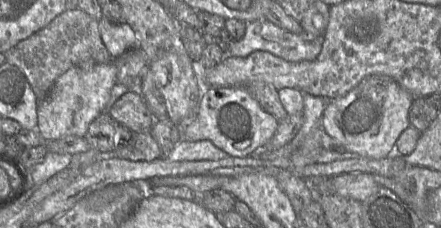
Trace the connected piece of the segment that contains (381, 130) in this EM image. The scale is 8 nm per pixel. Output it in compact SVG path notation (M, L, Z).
M370 75L344 96L330 99L321 118L321 127L334 141L334 147L372 159L394 153L401 133L410 127L409 110L415 97L395 80L384 75Z

